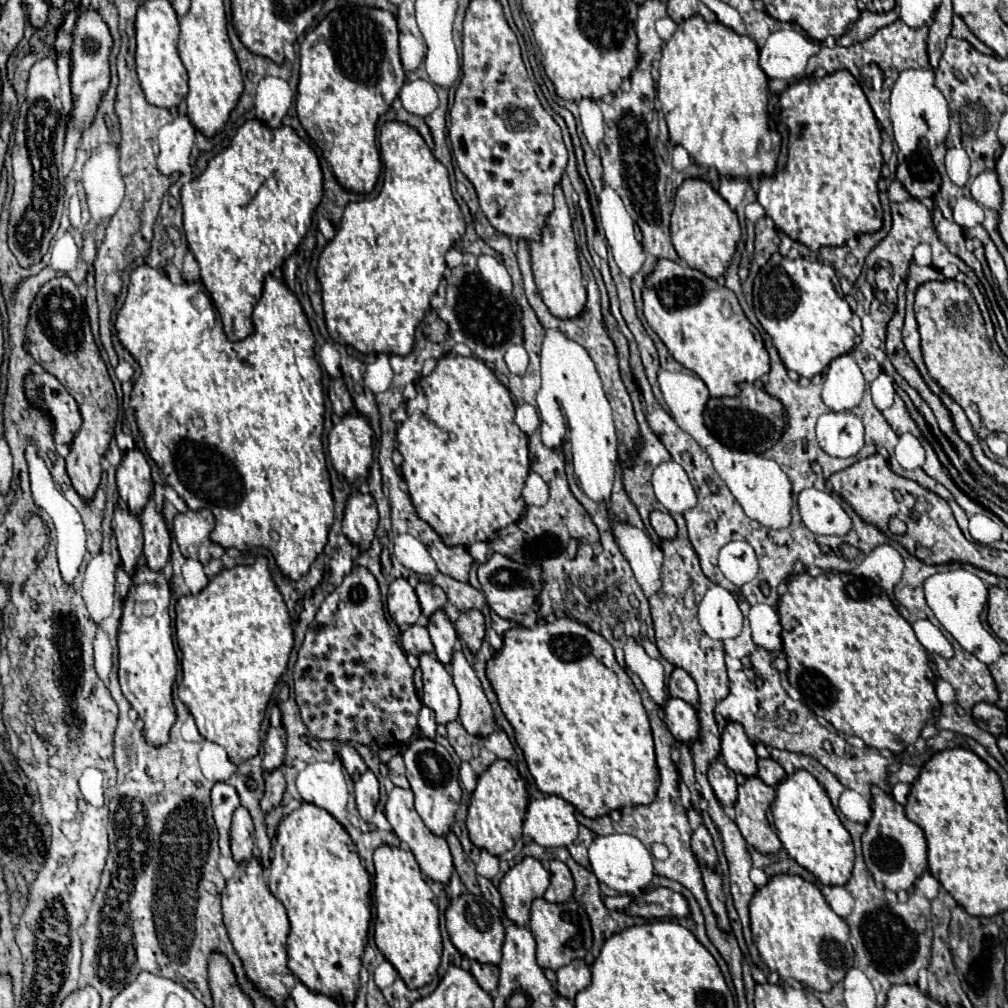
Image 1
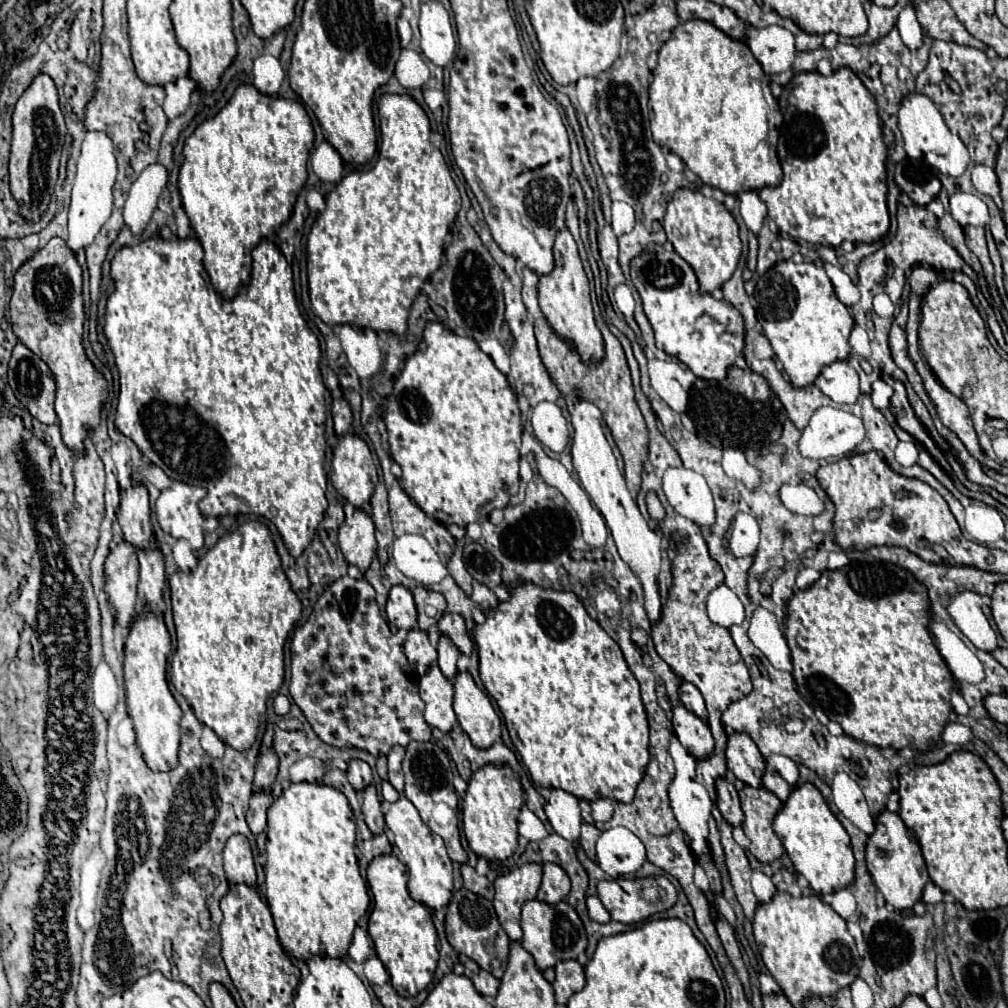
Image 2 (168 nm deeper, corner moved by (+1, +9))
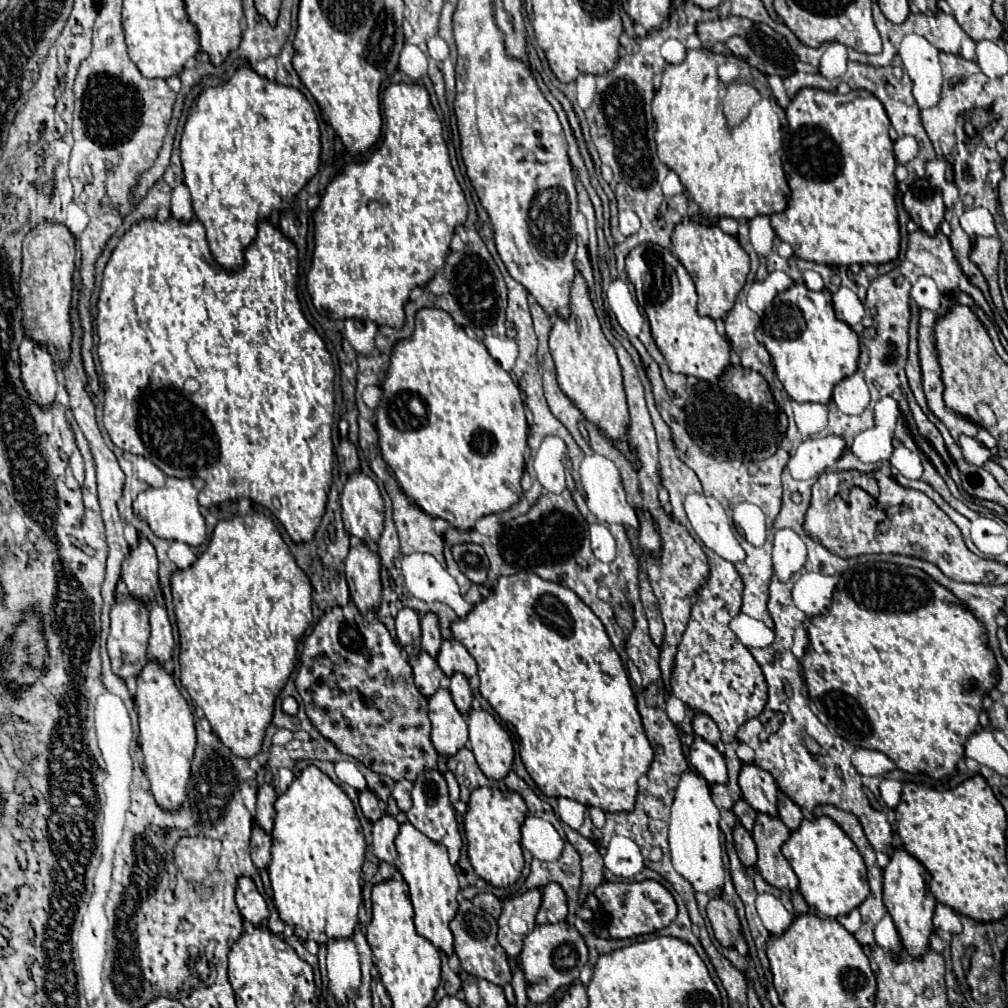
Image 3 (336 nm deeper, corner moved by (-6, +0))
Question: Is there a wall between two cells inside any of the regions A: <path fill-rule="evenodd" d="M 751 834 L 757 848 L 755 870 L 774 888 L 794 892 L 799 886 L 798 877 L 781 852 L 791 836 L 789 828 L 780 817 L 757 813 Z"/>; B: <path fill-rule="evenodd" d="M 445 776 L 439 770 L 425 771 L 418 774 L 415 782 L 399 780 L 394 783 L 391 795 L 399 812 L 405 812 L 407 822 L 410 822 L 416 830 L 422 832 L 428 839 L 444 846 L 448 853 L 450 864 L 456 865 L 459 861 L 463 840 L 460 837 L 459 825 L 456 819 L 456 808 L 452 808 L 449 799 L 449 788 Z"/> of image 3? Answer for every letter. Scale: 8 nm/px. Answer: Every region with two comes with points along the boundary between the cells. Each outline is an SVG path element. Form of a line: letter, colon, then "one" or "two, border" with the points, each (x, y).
A: one
B: two, border (413, 783), (410, 793), (412, 804), (407, 813)

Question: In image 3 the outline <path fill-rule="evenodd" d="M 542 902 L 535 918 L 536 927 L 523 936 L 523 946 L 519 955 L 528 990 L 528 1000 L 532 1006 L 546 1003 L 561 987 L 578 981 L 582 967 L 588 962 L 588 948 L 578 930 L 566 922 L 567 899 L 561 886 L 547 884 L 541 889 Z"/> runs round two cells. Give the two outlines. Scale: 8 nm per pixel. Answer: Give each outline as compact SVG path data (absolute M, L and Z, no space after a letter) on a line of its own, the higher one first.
M555 883L547 884L547 887L541 891L542 902L535 918L535 924L565 922L569 913L567 899L561 886Z
M565 922L539 924L523 936L523 946L519 955L528 990L528 1000L532 1006L546 1003L561 987L578 981L582 967L588 962L588 948L578 930Z

